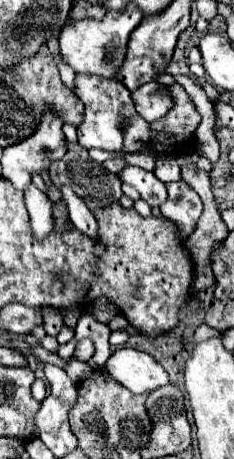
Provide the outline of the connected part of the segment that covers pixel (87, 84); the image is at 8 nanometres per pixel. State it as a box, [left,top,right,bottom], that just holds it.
[75,75,137,151]

